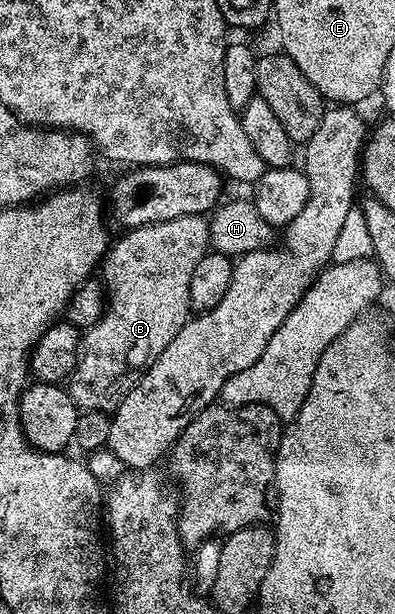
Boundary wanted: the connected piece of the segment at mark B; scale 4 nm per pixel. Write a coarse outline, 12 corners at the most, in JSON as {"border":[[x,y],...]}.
{"border":[[205,215],[146,224],[100,265],[108,307],[68,391],[114,413],[191,319]]}

